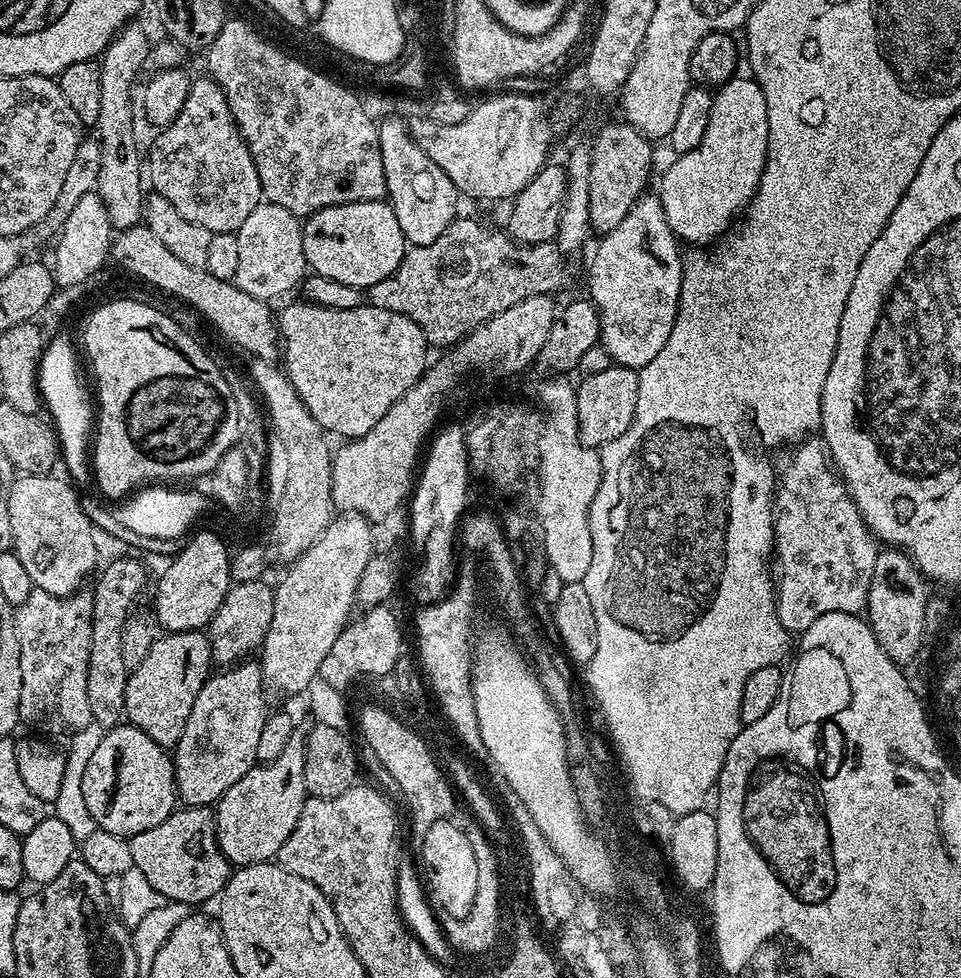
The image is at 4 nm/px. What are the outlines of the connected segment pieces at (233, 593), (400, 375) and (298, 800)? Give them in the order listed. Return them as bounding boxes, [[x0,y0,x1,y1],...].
[[206,579,276,666],[278,302,429,438],[216,731,309,866]]

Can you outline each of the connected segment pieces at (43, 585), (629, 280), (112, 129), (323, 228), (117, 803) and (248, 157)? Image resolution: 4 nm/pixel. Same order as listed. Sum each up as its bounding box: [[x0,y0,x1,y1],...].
[[8,474,98,596],[586,194,684,370],[94,26,150,230],[302,200,406,290],[82,722,178,838],[146,79,262,233]]

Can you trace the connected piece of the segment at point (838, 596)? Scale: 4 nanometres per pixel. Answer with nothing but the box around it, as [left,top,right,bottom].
[770,439,878,634]

